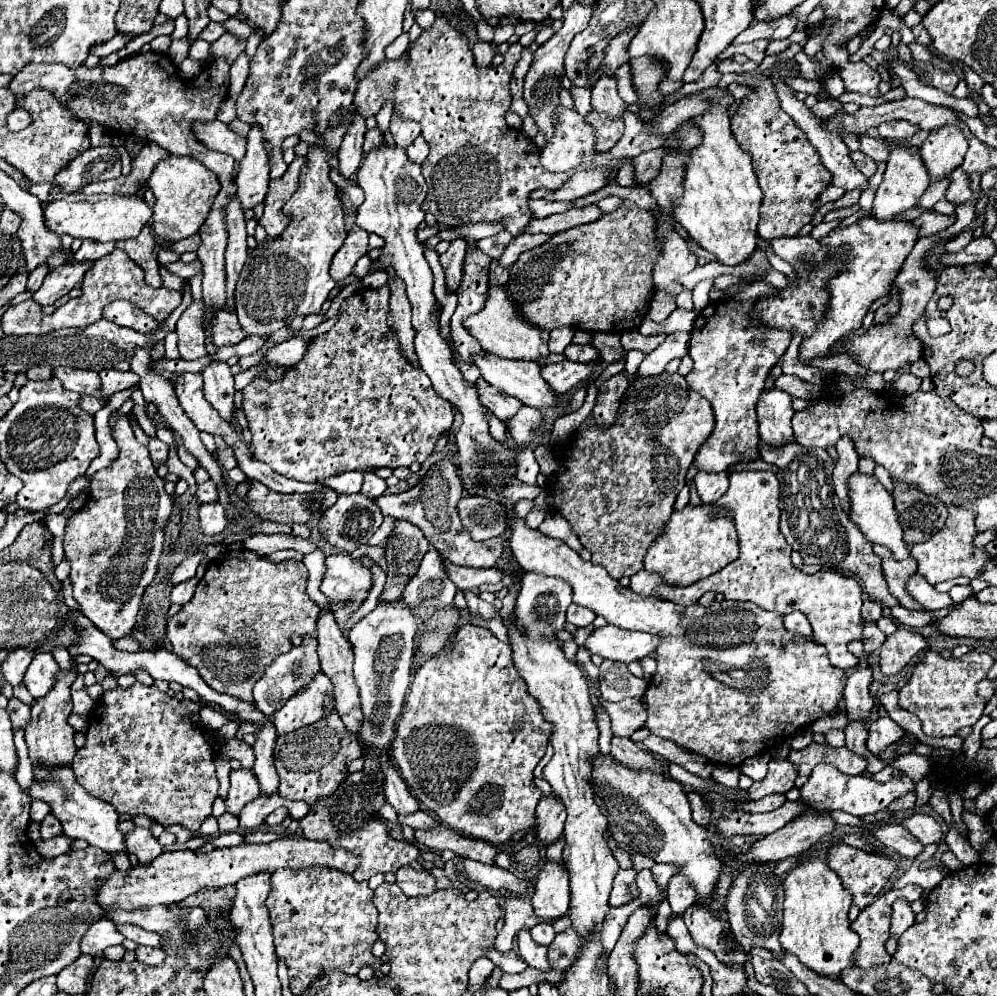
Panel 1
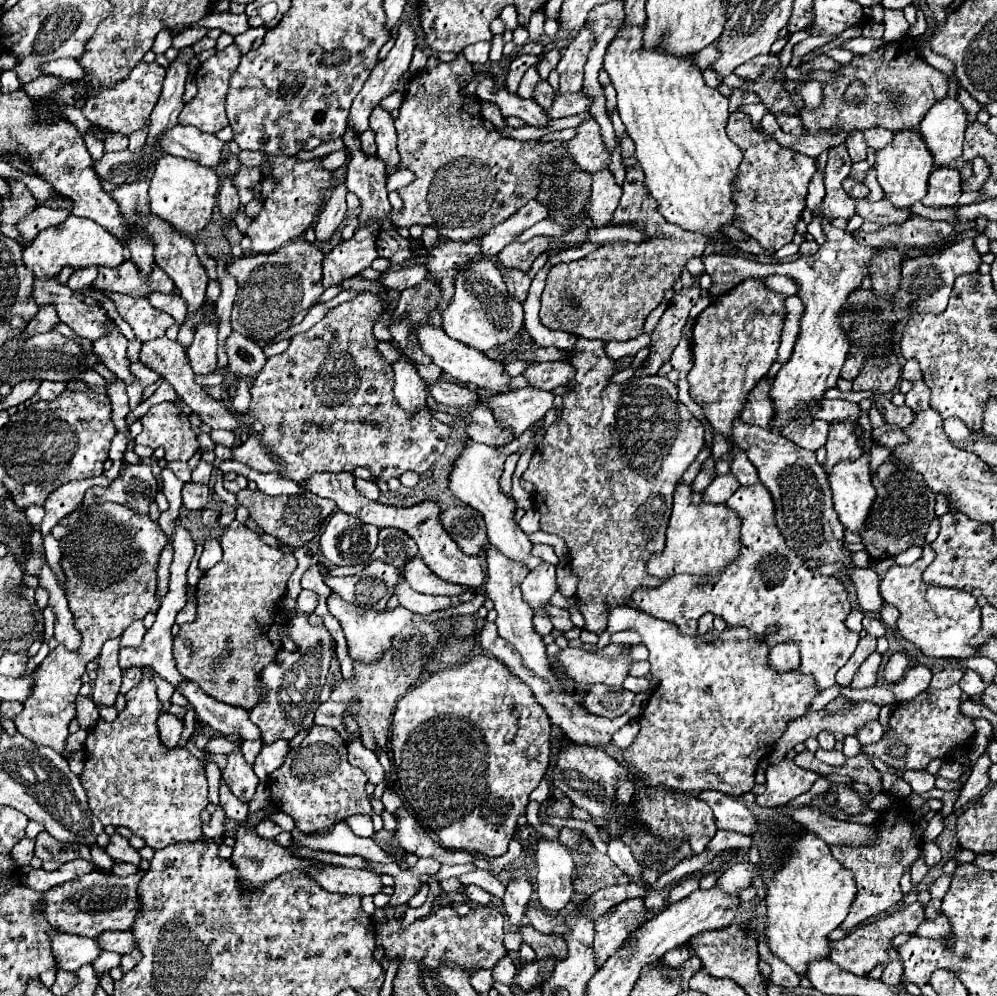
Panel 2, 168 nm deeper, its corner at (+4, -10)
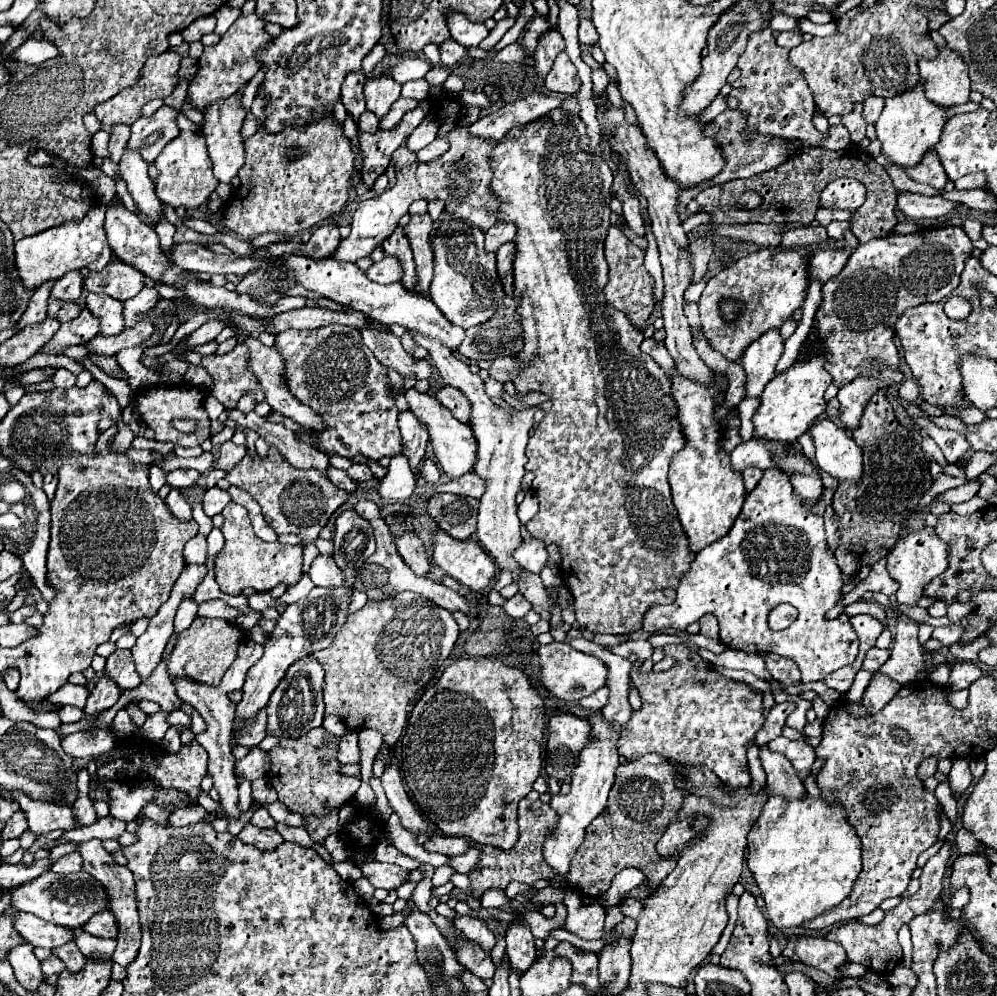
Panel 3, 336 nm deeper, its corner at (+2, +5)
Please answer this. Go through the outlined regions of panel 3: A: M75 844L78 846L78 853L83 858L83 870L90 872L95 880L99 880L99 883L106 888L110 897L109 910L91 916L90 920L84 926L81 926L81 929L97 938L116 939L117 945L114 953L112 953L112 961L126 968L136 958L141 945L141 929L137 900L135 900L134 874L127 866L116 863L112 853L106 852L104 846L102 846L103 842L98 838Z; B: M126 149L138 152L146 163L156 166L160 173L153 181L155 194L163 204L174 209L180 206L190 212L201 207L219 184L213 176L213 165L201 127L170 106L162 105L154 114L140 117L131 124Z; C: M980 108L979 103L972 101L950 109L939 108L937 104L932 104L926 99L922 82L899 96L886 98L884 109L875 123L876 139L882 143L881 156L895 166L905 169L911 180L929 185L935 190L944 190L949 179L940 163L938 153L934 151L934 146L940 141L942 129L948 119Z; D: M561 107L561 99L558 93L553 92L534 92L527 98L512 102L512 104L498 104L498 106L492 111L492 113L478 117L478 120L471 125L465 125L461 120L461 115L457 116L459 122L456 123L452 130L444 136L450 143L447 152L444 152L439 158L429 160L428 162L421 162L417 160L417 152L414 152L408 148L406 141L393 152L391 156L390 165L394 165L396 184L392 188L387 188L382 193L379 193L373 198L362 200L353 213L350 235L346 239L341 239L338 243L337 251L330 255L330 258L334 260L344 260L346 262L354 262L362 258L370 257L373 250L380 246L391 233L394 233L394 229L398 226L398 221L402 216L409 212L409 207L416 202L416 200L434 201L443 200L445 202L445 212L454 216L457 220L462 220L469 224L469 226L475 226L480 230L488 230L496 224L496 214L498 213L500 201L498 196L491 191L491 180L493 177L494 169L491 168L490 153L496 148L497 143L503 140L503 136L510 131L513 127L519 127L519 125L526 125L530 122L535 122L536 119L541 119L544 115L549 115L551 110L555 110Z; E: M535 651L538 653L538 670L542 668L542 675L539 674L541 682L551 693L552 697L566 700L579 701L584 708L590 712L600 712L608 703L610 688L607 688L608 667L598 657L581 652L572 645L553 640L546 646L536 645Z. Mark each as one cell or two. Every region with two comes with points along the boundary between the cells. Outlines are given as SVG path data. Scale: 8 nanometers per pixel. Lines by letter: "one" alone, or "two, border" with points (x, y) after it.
A: two, border (109, 908), (117, 923), (117, 936), (114, 938)
B: two, border (179, 113), (176, 118), (176, 136), (159, 152), (153, 163)
C: two, border (933, 149), (929, 150), (916, 164), (905, 169)
D: two, border (470, 125), (468, 131), (473, 136), (494, 139), (497, 142)
E: two, border (605, 685), (591, 692), (578, 700)

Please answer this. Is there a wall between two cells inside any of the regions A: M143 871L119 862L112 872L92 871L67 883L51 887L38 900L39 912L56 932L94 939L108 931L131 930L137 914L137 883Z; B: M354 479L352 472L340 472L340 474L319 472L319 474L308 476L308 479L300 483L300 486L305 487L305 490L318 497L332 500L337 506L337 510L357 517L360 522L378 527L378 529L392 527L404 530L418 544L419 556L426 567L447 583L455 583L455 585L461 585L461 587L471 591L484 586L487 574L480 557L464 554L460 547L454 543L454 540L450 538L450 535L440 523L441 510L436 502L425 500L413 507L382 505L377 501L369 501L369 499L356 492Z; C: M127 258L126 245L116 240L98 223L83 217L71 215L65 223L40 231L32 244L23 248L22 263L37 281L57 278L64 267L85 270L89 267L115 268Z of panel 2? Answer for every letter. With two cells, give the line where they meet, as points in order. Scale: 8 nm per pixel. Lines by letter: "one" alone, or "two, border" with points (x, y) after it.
A: two, border (140, 870), (126, 876), (119, 876), (110, 872)
B: one
C: one

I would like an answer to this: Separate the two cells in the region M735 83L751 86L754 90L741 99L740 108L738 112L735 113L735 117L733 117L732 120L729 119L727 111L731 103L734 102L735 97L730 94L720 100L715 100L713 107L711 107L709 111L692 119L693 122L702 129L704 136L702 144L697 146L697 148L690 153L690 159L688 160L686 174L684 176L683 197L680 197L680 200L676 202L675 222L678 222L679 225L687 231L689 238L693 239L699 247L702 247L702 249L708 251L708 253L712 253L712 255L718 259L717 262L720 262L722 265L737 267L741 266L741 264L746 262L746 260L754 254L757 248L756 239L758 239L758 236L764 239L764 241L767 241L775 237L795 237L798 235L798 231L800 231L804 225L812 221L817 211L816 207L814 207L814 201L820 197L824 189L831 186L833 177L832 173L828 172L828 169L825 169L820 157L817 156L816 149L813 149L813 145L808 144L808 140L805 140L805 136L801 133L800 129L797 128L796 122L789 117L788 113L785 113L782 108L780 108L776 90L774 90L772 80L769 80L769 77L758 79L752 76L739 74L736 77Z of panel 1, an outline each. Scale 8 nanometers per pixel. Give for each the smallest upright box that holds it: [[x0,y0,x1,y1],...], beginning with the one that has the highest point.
[[731,74,832,241],[675,94,763,266]]

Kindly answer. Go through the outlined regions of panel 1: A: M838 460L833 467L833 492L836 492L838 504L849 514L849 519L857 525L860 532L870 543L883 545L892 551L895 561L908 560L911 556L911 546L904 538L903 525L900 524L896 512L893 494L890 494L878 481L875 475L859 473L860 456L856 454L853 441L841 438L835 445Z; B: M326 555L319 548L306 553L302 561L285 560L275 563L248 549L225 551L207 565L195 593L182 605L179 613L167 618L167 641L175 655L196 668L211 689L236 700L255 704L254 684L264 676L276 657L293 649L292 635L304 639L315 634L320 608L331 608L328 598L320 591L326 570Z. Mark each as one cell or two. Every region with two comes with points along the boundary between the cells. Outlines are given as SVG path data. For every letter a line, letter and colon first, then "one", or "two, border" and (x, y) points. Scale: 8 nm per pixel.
A: two, border (858, 473), (854, 473), (848, 479), (850, 513)
B: two, border (302, 561), (308, 572), (306, 592), (321, 607)

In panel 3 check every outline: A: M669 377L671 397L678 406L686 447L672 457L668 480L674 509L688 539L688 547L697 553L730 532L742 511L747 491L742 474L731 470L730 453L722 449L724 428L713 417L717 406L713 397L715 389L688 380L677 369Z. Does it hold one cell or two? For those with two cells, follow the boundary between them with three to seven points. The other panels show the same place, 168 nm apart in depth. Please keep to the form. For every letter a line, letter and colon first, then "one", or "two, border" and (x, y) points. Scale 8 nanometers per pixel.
A: one

